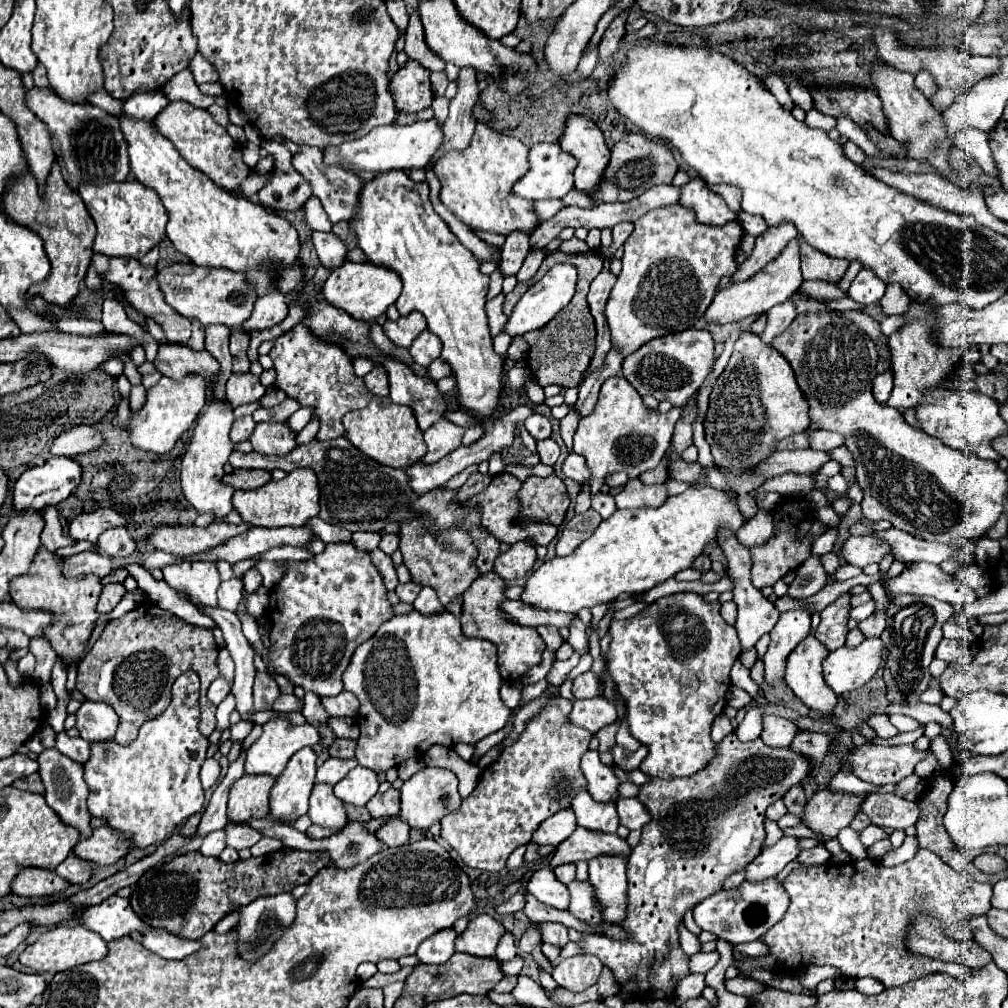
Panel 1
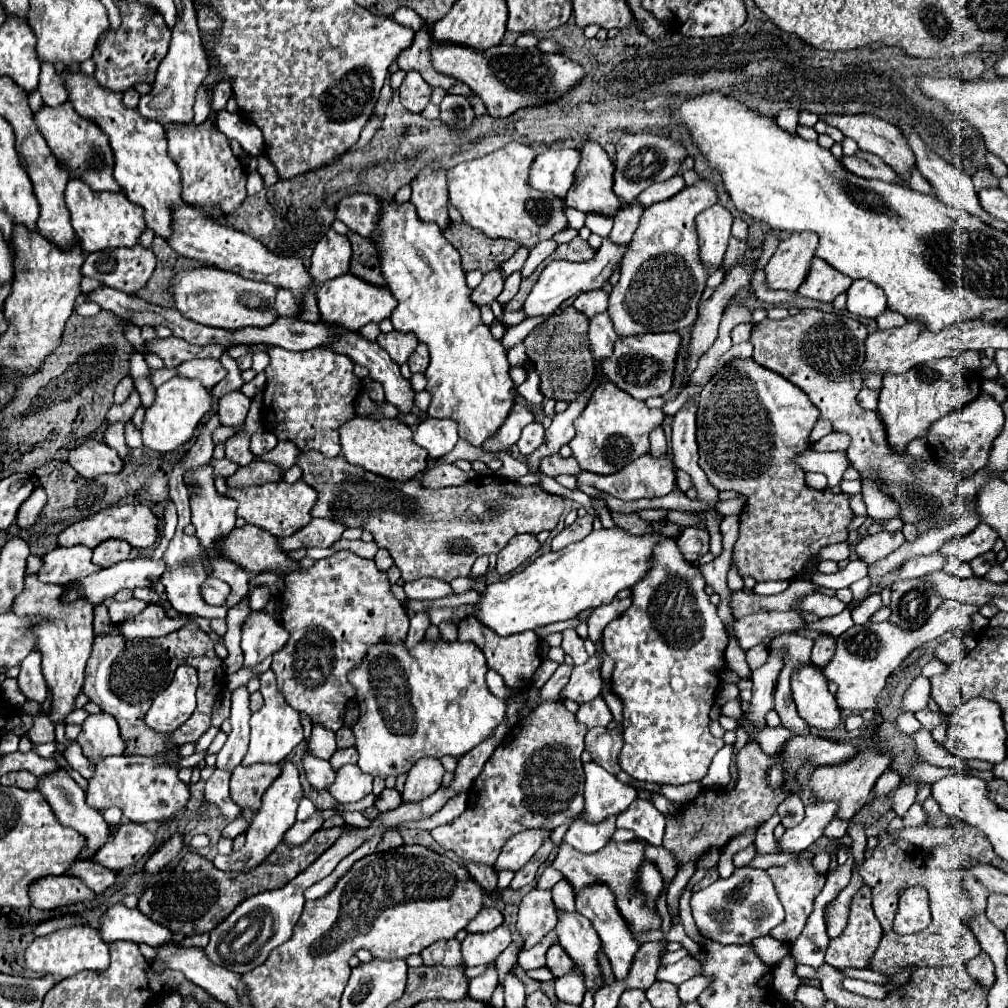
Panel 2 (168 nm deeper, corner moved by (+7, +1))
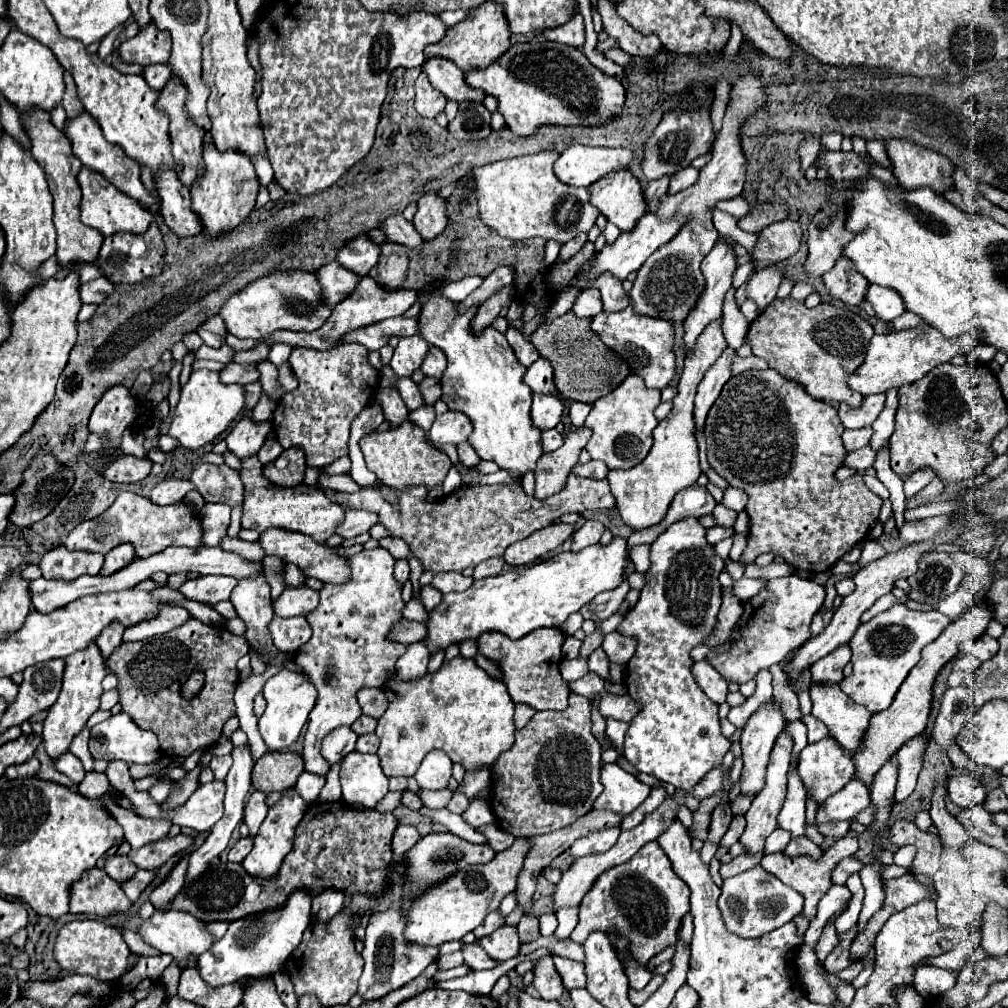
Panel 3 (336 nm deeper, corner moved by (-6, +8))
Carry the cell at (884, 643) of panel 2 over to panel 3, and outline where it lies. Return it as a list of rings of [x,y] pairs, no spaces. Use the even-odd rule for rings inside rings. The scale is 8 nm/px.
[[[895,604],[887,612],[877,614],[873,620],[861,624],[851,638],[849,646],[853,650],[853,674],[839,686],[847,696],[853,698],[853,702],[865,706],[871,714],[887,710],[909,670],[919,662],[921,648],[933,642],[949,624],[951,618],[941,614],[939,610],[913,612],[903,604]]]

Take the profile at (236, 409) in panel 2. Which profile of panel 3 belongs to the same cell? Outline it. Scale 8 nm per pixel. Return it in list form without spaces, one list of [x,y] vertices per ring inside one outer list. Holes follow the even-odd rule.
[[[243,414],[233,424],[225,442],[227,442],[227,448],[231,452],[235,452],[239,458],[245,458],[245,456],[251,456],[251,454],[259,452],[259,448],[263,446],[265,438],[271,430],[273,430],[273,426],[271,426],[269,420],[255,422],[251,416]]]

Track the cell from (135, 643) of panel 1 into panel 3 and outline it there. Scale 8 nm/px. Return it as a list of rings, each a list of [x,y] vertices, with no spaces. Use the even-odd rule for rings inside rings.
[[[197,618],[187,624],[141,642],[121,642],[105,660],[111,674],[117,676],[119,704],[133,722],[157,734],[165,756],[189,756],[191,752],[215,744],[221,738],[223,724],[235,714],[233,692],[239,684],[237,660],[249,652],[245,636],[231,634],[225,626],[209,626]],[[195,664],[205,666],[204,686],[191,700],[179,698],[179,688]]]

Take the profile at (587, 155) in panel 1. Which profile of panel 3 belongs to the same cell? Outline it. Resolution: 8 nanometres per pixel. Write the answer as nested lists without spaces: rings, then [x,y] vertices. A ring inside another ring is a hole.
[[[629,170],[609,172],[587,190],[591,204],[621,232],[633,230],[635,222],[645,214],[641,184]]]

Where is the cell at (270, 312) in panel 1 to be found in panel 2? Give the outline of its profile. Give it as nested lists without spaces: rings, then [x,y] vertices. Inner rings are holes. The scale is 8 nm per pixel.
[[[280,289],[276,295],[276,311],[278,315],[296,315],[302,313],[302,301],[298,301],[298,297],[294,297],[294,293],[290,293],[288,289]]]

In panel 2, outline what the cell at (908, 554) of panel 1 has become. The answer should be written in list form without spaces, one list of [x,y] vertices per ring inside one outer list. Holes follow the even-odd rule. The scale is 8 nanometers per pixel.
[[[982,523],[982,525],[978,525],[974,529],[974,533],[966,535],[966,537],[960,537],[960,539],[956,539],[952,543],[946,543],[940,549],[940,553],[946,555],[946,557],[954,555],[954,557],[958,557],[962,561],[972,561],[974,557],[990,551],[994,547],[996,539],[998,539],[998,533],[990,525]]]

